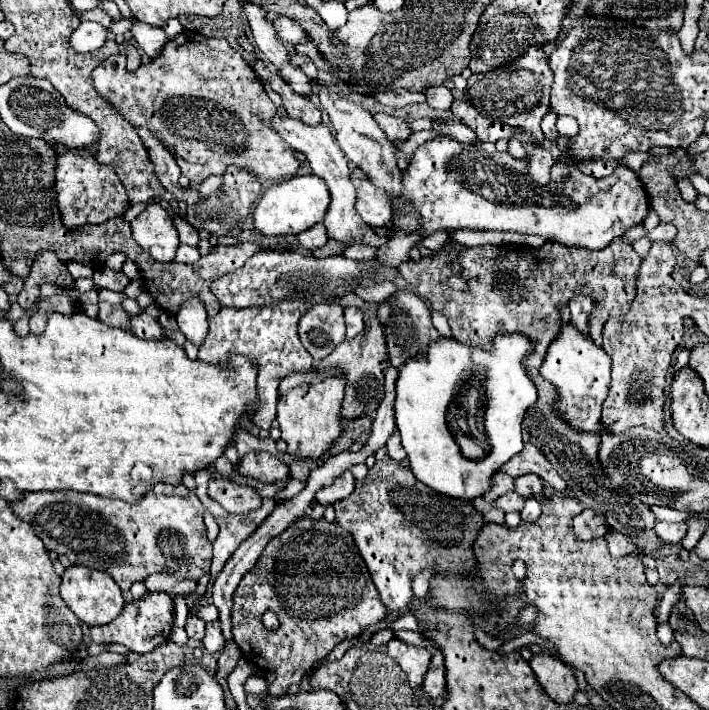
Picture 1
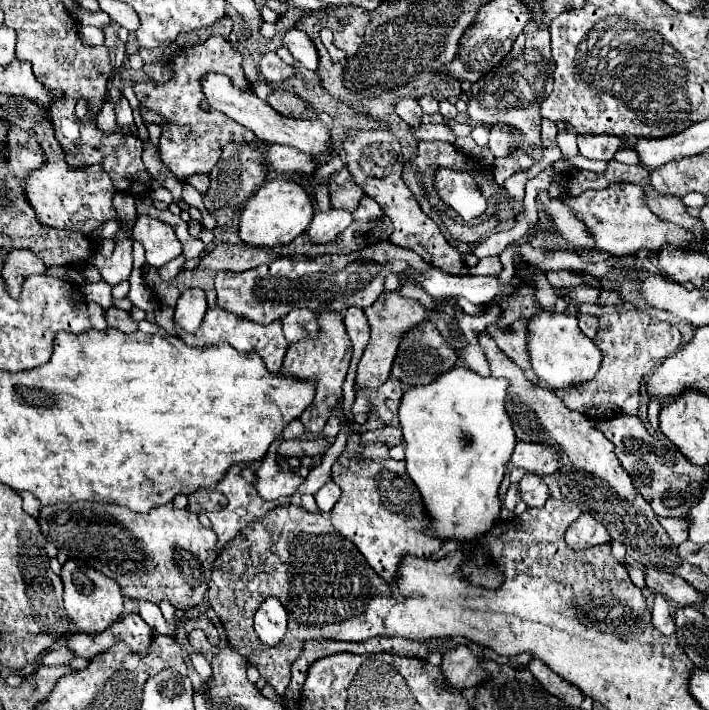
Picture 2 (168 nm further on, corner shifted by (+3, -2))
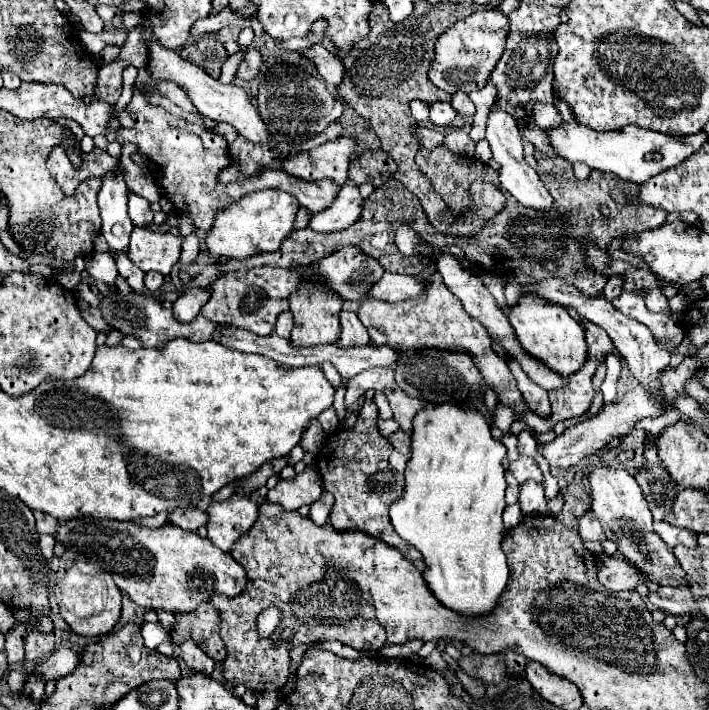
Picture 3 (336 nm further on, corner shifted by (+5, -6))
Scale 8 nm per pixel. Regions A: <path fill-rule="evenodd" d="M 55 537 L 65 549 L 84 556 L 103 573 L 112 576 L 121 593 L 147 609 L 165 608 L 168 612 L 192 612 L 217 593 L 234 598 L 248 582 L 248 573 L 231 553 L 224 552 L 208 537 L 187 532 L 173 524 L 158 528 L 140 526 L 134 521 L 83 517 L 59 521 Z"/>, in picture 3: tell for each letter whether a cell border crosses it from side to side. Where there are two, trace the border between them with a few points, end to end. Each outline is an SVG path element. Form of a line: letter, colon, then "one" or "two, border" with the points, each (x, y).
A: one

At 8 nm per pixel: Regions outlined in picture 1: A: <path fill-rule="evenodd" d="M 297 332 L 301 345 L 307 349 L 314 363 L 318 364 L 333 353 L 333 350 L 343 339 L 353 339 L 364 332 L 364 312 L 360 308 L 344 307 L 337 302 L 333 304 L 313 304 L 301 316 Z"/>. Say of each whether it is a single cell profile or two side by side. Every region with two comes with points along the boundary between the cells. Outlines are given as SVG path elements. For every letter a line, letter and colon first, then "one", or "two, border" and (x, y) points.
A: two, border (344, 307), (343, 320), (346, 338)

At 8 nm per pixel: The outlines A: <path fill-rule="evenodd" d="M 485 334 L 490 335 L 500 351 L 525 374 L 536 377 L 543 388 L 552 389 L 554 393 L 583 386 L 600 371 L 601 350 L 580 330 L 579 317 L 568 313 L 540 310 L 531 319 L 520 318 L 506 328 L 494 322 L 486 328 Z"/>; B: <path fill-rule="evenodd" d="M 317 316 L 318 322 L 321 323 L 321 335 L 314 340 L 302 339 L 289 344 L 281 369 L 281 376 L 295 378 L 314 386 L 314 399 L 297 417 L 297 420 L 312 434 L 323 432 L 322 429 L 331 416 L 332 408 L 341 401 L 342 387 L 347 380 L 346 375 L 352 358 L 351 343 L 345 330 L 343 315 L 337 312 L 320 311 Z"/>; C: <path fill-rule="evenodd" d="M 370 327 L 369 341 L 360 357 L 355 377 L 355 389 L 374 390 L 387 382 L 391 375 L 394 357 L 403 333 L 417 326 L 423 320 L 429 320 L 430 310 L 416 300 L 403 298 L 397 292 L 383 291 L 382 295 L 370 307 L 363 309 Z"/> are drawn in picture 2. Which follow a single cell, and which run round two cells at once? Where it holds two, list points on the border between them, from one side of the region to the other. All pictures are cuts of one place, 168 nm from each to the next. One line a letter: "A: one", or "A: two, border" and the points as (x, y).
A: two, border (530, 319), (527, 327), (528, 354), (532, 374)
B: one
C: one

